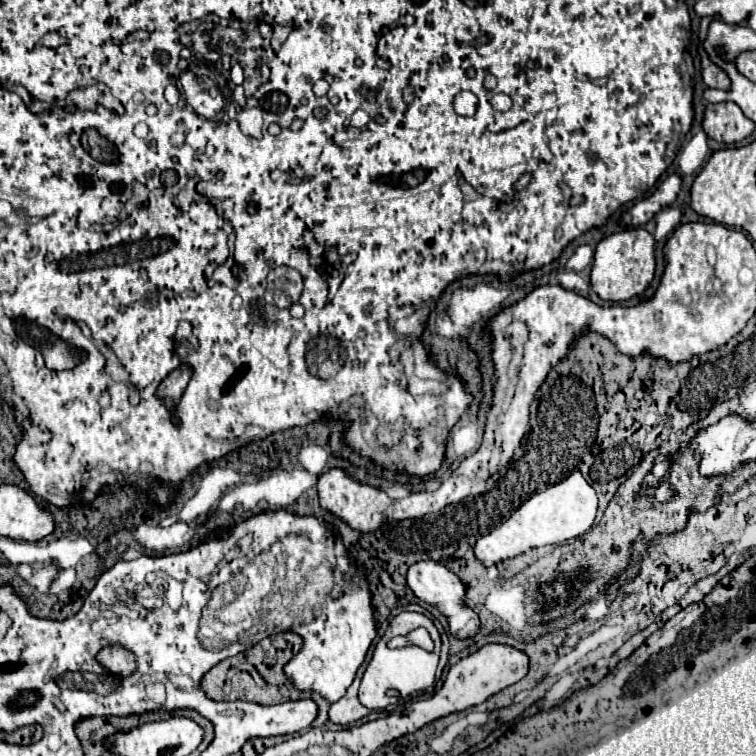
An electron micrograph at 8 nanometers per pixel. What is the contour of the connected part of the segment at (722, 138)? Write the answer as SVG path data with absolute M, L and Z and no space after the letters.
M709 103L703 115L703 131L719 143L737 143L751 135L755 123L743 115L743 111L731 103Z

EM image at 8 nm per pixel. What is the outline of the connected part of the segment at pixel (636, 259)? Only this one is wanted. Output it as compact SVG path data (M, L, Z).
M625 228L599 241L590 273L590 286L603 301L627 301L645 291L655 273L655 239L645 229Z

